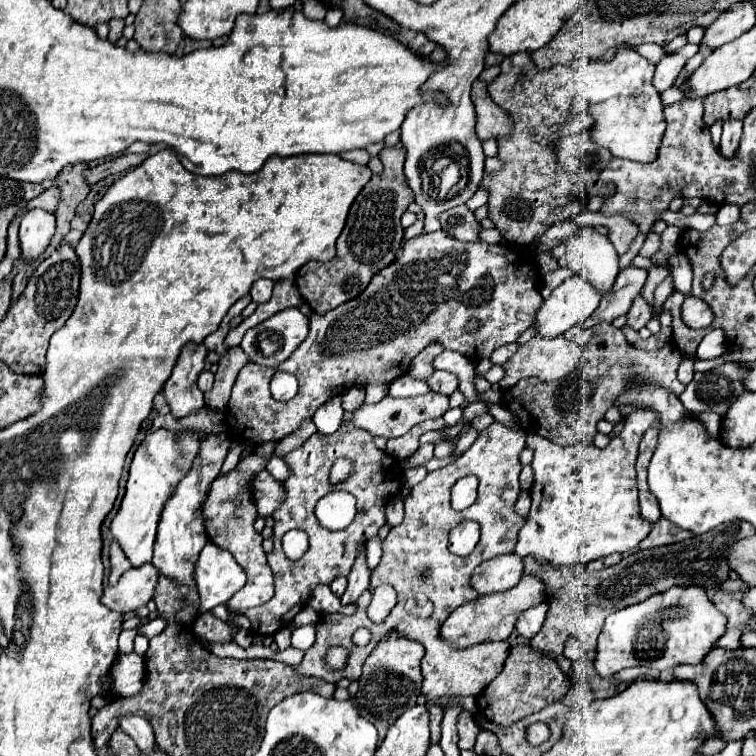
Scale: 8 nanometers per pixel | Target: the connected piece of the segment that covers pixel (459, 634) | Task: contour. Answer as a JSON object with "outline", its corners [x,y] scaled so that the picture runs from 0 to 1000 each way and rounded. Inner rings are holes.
{"outline":[[[690,762],[690,767],[669,783],[648,786],[643,791],[632,791],[627,796],[619,796],[619,799],[603,804],[582,831],[585,847],[595,849],[598,857],[603,857],[603,860],[611,860],[611,857],[619,857],[619,854],[627,854],[627,852],[635,852],[635,849],[669,847],[680,833],[685,812],[690,807],[698,807],[704,802],[717,799],[717,794],[720,794],[720,778],[717,775],[720,772],[712,770],[712,765],[701,765],[701,762],[693,765]]]}

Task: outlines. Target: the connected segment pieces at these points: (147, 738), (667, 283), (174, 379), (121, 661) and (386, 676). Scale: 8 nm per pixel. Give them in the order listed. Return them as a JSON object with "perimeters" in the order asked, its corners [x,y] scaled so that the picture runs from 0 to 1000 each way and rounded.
{"perimeters":[[[[161,947],[159,950],[159,966],[167,968],[188,995],[198,995],[204,989],[204,968],[201,968],[201,960],[193,950]]],[[[885,362],[877,373],[874,373],[870,380],[866,382],[866,414],[874,414],[876,405],[880,397],[886,392],[889,384],[892,381],[892,372],[888,362]]],[[[246,458],[241,463],[241,471],[235,474],[235,481],[228,489],[225,503],[217,511],[220,532],[225,537],[225,545],[230,553],[246,553],[270,537],[270,521],[262,513],[259,503],[262,495],[270,487],[272,474],[272,458]]],[[[156,865],[146,892],[151,892],[151,918],[175,921],[190,905],[190,870],[183,865]]],[[[516,839],[513,844],[503,847],[503,852],[489,862],[481,876],[479,897],[476,897],[476,915],[471,918],[471,929],[484,937],[489,944],[521,955],[532,939],[540,939],[550,931],[556,918],[558,892],[556,892],[556,873],[561,868],[558,852],[540,847],[529,839]]]]}

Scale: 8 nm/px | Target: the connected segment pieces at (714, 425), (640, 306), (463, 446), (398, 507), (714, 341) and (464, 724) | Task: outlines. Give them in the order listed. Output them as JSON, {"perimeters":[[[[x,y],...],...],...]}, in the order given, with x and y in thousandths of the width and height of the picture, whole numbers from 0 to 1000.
{"perimeters":[[[[934,545],[934,548],[923,548],[923,556],[934,563],[934,569],[937,569],[937,574],[942,574],[942,577],[950,577],[950,571],[952,571],[952,550],[950,548],[944,548],[944,545]]],[[[849,389],[844,394],[839,394],[836,407],[831,413],[831,431],[836,434],[849,434],[854,431],[854,426],[862,421],[862,405],[849,394]]],[[[622,566],[619,571],[614,571],[611,577],[608,577],[608,582],[603,585],[603,593],[601,593],[601,601],[611,601],[611,598],[616,598],[624,587],[627,587],[627,582],[632,579],[632,571],[627,569],[627,566]]],[[[519,659],[511,669],[511,690],[516,690],[516,696],[526,696],[532,685],[534,685],[534,664]]],[[[954,435],[939,438],[926,452],[921,470],[927,476],[940,476],[952,472],[962,458],[956,456],[960,451],[959,439]]],[[[611,939],[606,947],[606,989],[624,992],[632,968],[635,968],[635,960],[627,952],[627,947],[619,939]]]]}

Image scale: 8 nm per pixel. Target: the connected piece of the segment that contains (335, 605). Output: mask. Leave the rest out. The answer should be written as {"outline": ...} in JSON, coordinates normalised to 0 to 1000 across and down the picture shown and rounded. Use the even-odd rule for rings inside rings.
{"outline":[[[421,772],[407,794],[407,802],[413,802],[421,812],[437,812],[447,810],[455,813],[466,813],[470,810],[468,799],[454,802],[450,799],[450,791],[444,791],[431,772]]]}

